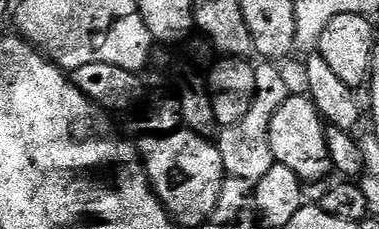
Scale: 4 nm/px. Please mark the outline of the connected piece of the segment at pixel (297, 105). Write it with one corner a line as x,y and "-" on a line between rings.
289,96
271,119
269,138
274,162
283,167
291,167
291,171
295,171
295,175
300,177
302,182
324,182
324,177
331,173
325,129
327,130
326,122
308,96

